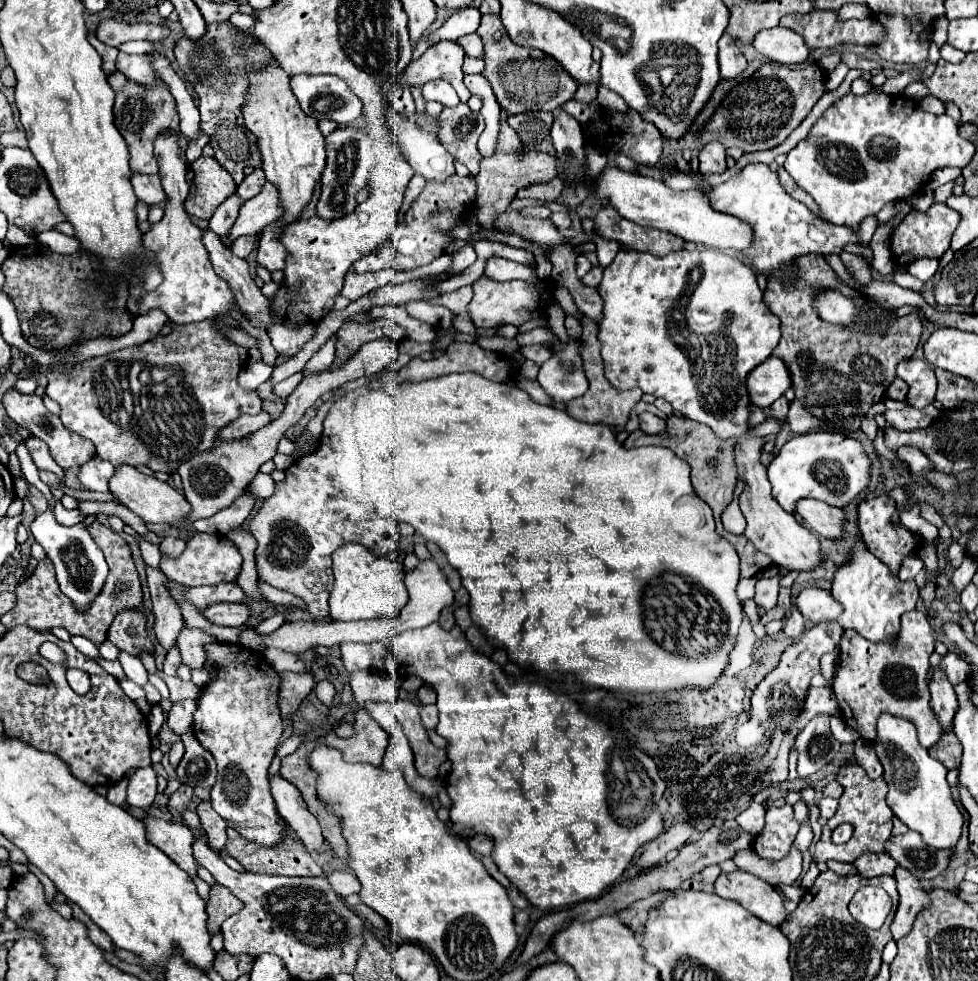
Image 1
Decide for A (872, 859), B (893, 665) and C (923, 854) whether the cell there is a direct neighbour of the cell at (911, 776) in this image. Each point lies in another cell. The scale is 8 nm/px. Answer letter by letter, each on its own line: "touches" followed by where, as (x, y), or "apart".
A: apart
B: touches (900, 718)
C: touches (926, 843)

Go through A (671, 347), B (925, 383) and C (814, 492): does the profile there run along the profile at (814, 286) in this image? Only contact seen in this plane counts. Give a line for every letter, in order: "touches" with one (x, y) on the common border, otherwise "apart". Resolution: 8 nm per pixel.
A: touches (777, 317)
B: touches (899, 362)
C: touches (826, 427)

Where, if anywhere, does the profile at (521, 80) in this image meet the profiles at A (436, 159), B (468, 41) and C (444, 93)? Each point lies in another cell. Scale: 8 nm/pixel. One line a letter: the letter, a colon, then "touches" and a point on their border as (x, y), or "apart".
A: apart
B: touches (481, 43)
C: apart

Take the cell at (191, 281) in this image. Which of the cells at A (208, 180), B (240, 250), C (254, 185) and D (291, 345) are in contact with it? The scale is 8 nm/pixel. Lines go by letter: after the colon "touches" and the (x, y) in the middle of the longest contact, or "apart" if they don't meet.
A: touches (189, 193)
B: apart
C: apart
D: touches (272, 343)

